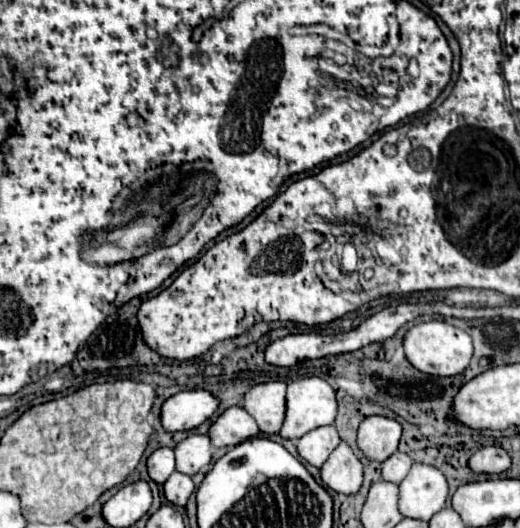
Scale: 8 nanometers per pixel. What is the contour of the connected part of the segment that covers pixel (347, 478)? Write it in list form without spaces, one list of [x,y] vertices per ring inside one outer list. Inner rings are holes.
[[[341,443],[321,467],[321,481],[339,495],[353,495],[363,483],[363,465],[347,443]]]

